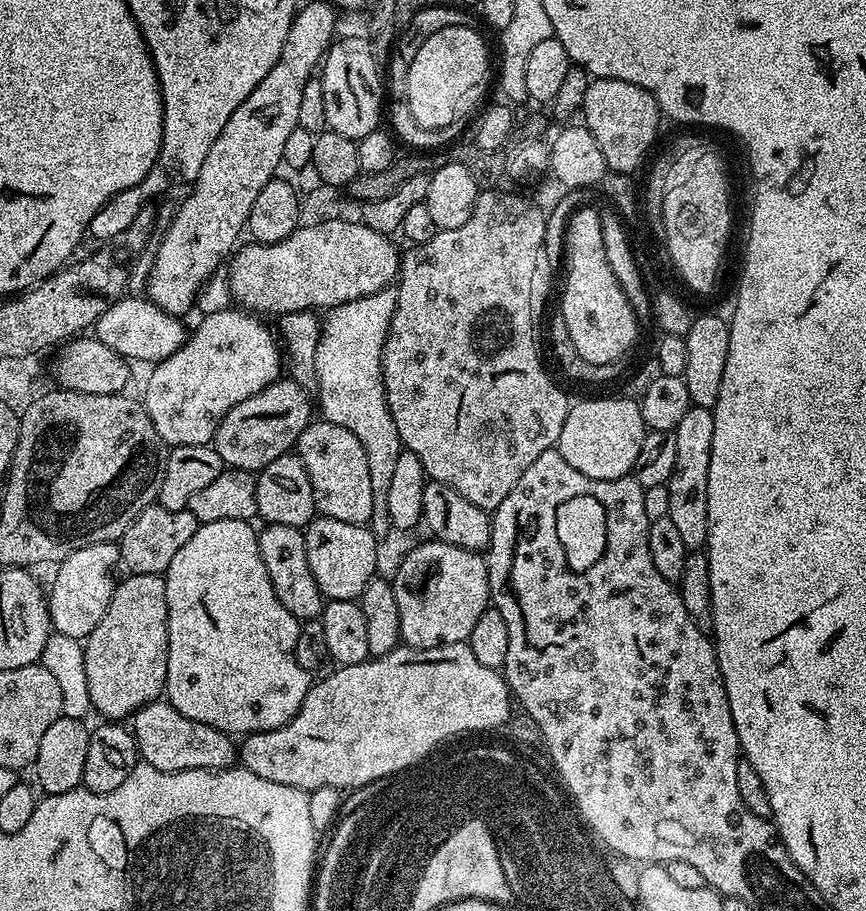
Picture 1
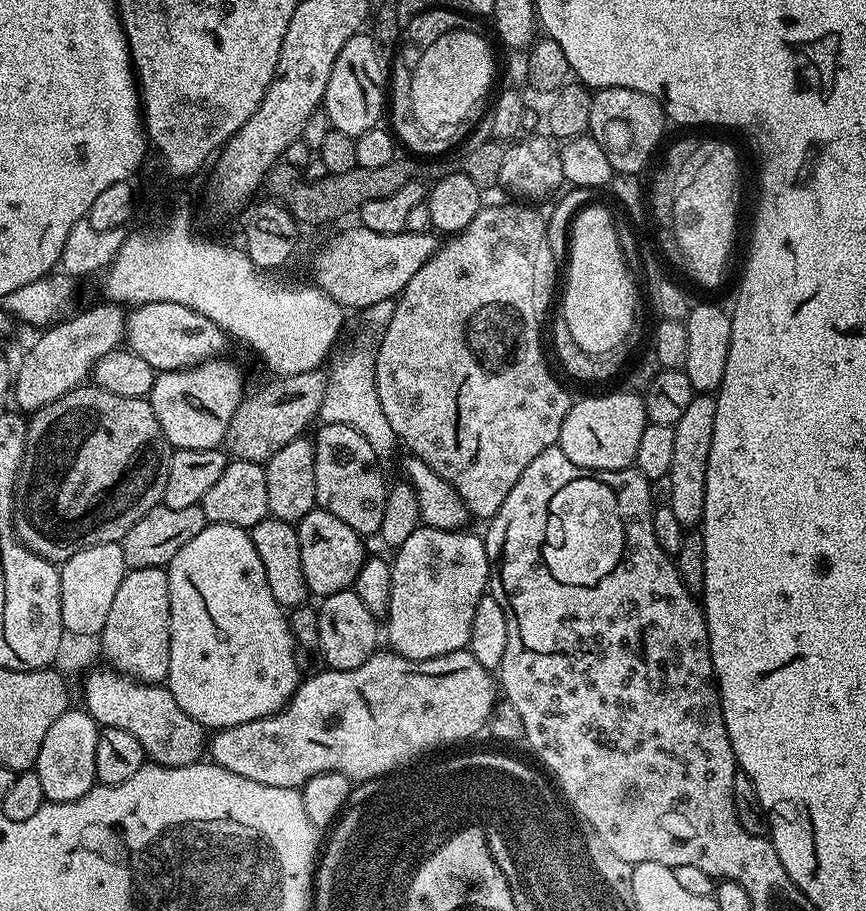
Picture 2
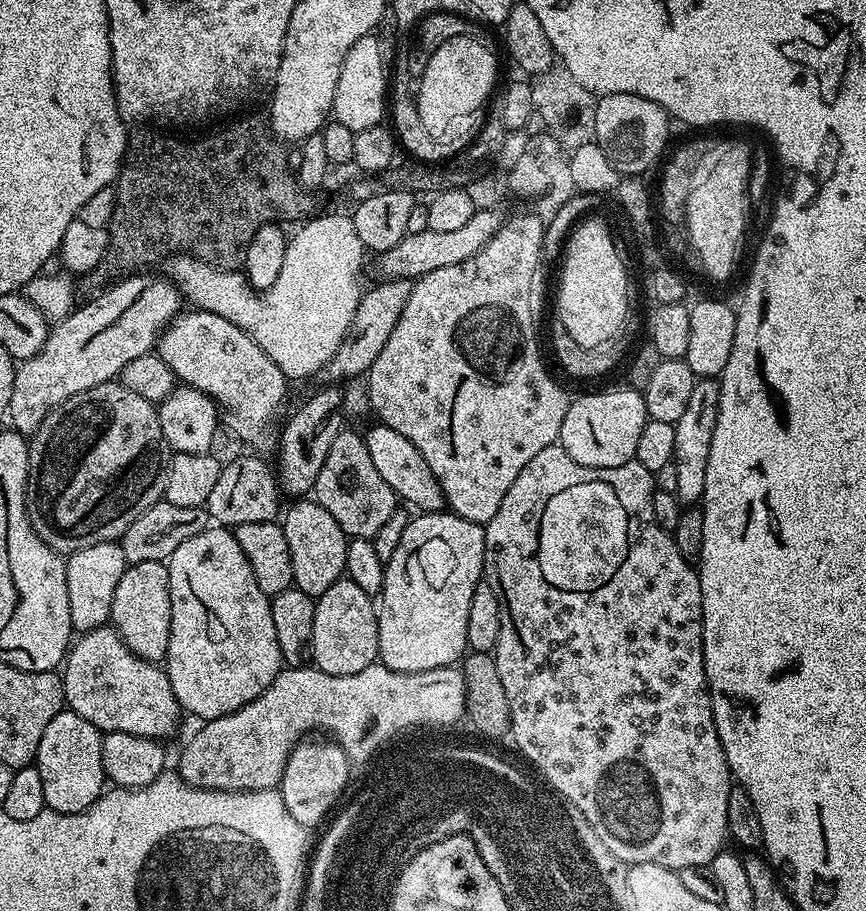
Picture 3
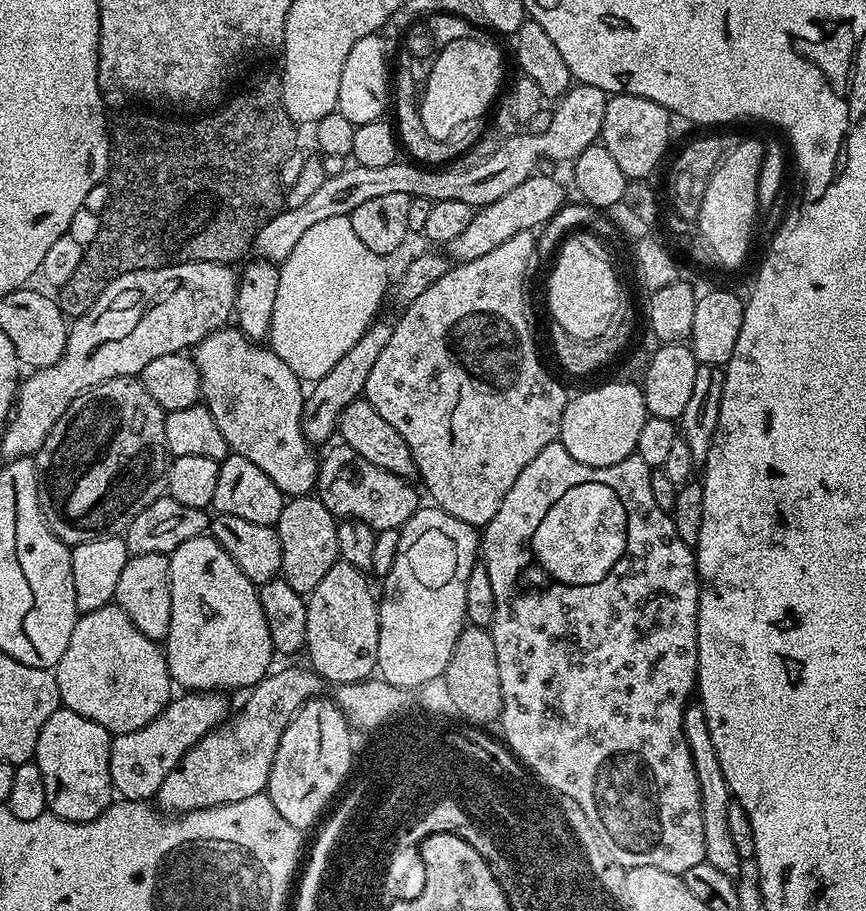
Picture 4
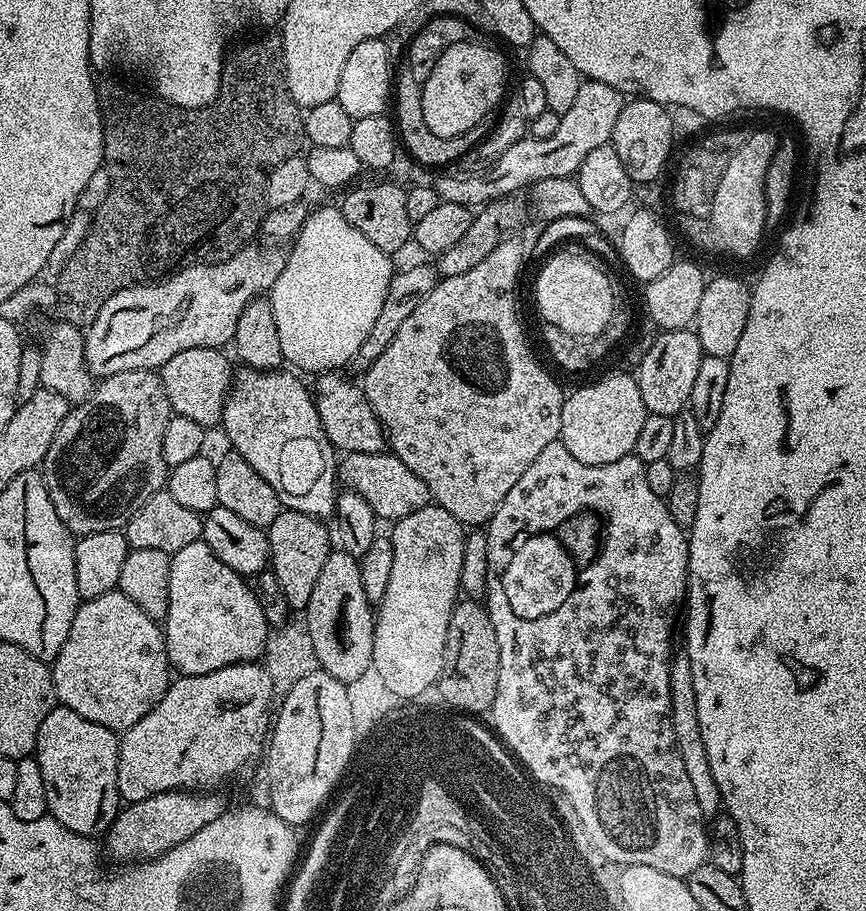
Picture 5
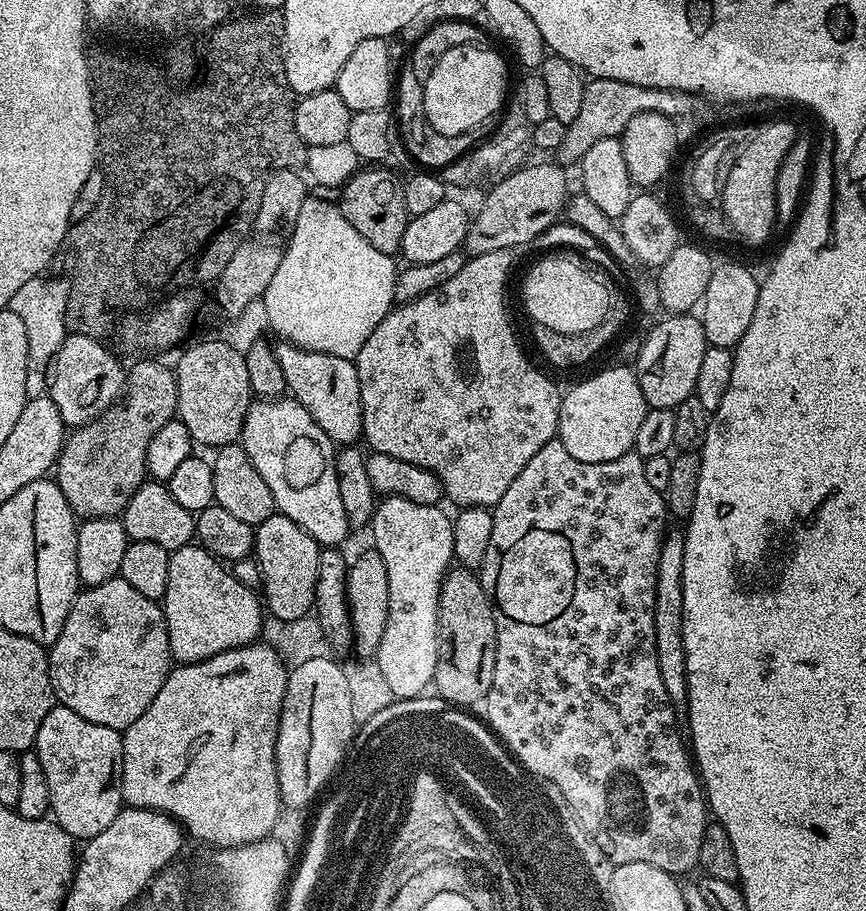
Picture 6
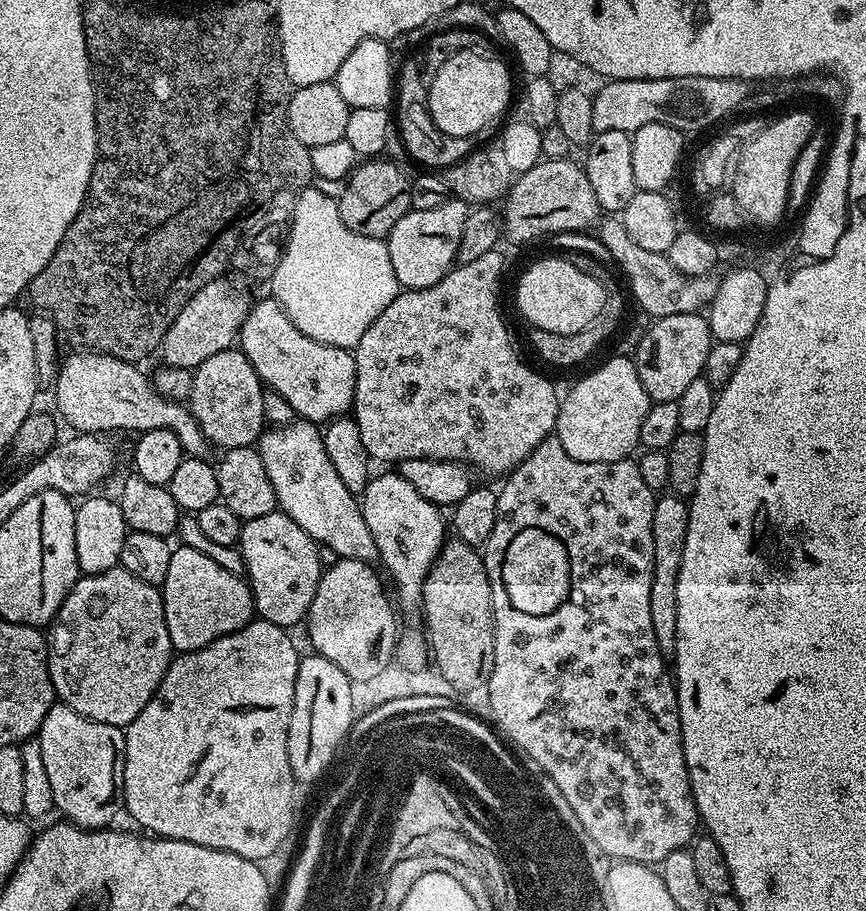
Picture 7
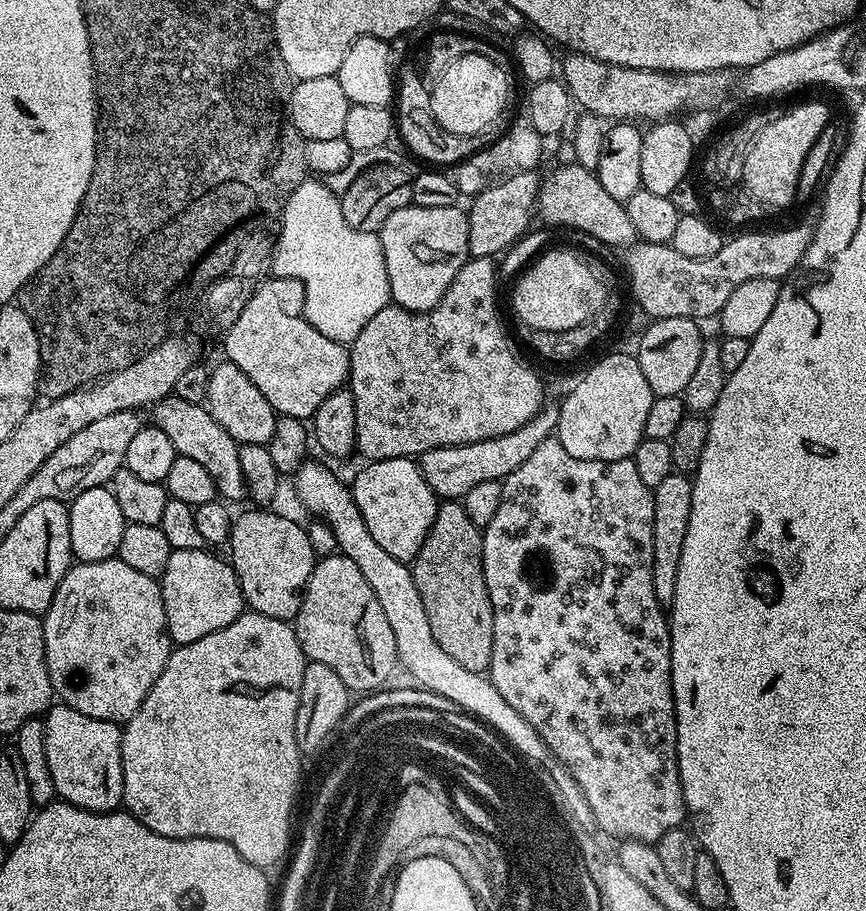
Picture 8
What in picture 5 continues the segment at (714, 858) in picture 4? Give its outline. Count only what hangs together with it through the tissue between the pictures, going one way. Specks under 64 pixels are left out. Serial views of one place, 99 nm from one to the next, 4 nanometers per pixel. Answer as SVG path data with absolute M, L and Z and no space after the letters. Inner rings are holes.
M684 650L673 655L670 666L670 722L678 758L682 758L682 766L690 778L694 799L706 818L715 817L721 811L722 801L718 782L714 782L714 773L710 770L710 758L706 758L706 746L702 746L702 726L698 726L698 698L694 695L694 670L690 670L690 658Z

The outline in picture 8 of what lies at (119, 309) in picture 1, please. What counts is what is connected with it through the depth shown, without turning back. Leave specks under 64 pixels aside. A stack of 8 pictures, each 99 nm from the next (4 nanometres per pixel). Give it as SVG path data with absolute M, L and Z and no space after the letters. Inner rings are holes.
M312 463L301 464L294 474L296 496L313 512L313 517L323 520L330 530L334 530L339 551L350 558L358 570L362 570L362 578L366 578L366 582L370 582L370 590L378 594L386 622L390 622L390 630L394 630L399 667L405 668L424 692L449 700L452 703L449 705L471 714L495 730L523 759L529 762L549 759L548 747L546 742L542 742L538 730L534 730L534 726L530 726L530 722L526 722L526 718L522 718L522 714L518 714L518 710L514 710L514 706L510 706L510 702L498 694L491 679L487 675L466 670L466 666L458 666L458 662L454 662L454 658L450 658L450 654L438 646L434 630L430 630L426 606L422 606L422 594L418 594L418 586L414 586L411 567L405 561L386 554L386 550L382 550L382 546L370 538L370 530L366 530L366 522L354 502L351 487L347 483L343 484L326 465Z

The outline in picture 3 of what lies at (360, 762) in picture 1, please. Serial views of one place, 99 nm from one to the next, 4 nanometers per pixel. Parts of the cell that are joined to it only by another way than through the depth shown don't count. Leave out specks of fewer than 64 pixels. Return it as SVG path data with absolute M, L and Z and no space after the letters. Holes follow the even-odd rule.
M375 662L358 674L341 677L323 673L315 666L298 667L285 667L274 678L274 682L270 682L270 686L266 686L266 690L262 690L262 694L258 694L258 698L246 706L222 718L201 723L200 729L189 738L188 745L180 752L180 777L196 788L219 792L253 792L276 788L286 770L290 754L309 734L327 734L345 754L363 757L376 748L379 740L390 738L406 724L420 723L420 720L451 721L457 719L465 709L466 682L463 671L456 666L421 672L395 672Z

